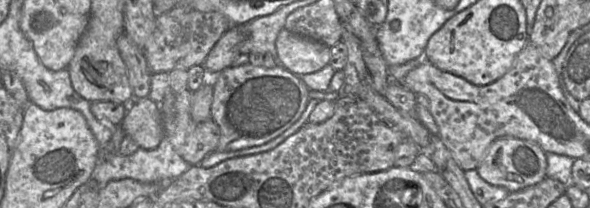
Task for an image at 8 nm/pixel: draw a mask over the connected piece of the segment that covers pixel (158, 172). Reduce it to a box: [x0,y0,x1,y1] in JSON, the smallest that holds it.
[91,136,190,184]

